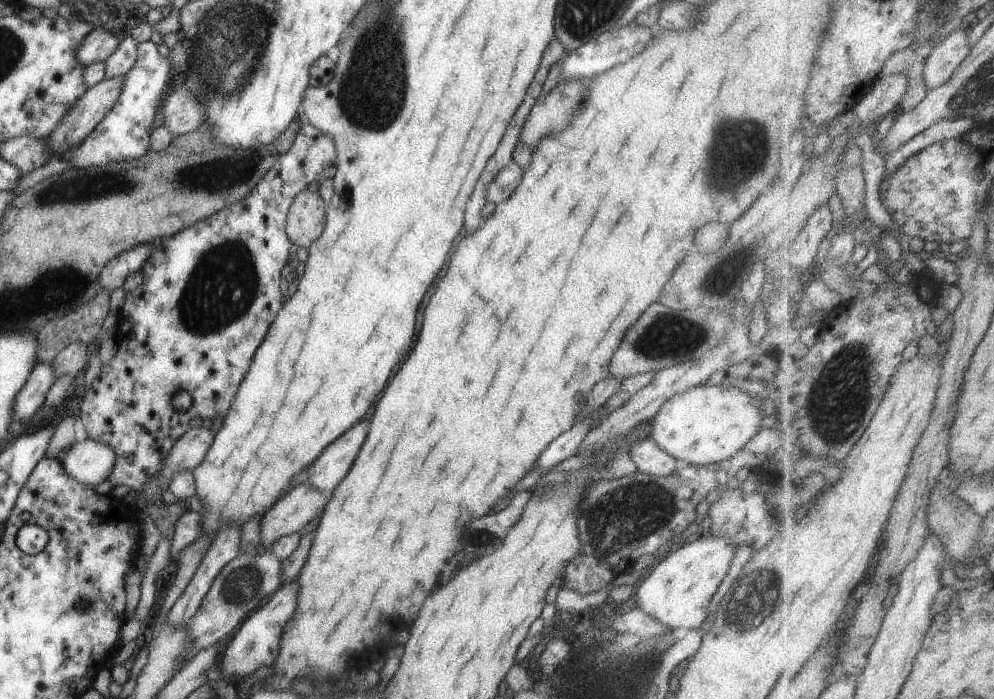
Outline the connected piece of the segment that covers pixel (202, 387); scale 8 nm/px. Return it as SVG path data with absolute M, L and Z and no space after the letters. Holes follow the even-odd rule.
M303 122L298 128L290 147L278 156L273 166L265 172L258 180L258 183L240 201L219 210L219 212L215 212L213 216L207 216L205 220L194 222L175 234L152 241L155 246L149 253L147 260L144 260L139 268L142 271L142 282L134 290L125 292L123 304L121 304L118 311L116 332L113 336L117 342L115 355L108 362L101 365L99 375L93 379L89 388L85 390L79 404L78 417L86 430L86 434L89 438L110 446L115 453L116 459L107 478L113 486L123 484L123 486L127 486L127 488L131 488L132 491L139 494L144 483L150 479L149 477L159 472L162 465L161 461L169 452L171 445L177 438L187 432L191 418L199 416L201 420L204 418L213 420L215 417L223 418L226 415L243 375L249 368L253 353L261 344L268 326L273 322L273 318L277 316L277 310L283 306L283 294L279 290L279 272L281 272L281 267L287 260L289 246L291 245L284 231L288 206L291 204L293 197L305 189L305 186L310 182L319 183L321 179L332 178L336 171L335 158L336 152L333 139L330 139L329 135L319 132L318 128L315 128L312 124ZM179 390L189 392L189 396L192 398L190 406L185 411L176 411L171 405L171 396Z

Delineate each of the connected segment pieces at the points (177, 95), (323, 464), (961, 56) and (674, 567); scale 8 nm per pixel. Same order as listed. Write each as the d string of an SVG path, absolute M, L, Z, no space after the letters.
M181 86L167 91L159 111L163 112L163 125L173 137L194 131L206 122L203 104L193 91Z
M357 422L349 430L345 430L345 434L333 440L333 444L329 444L325 452L321 452L321 456L317 456L308 466L306 481L328 495L351 468L355 454L365 440L365 434L367 422Z
M962 26L932 48L926 54L924 63L924 79L928 90L934 91L947 84L971 53L969 32L963 32Z
M700 533L699 538L695 536L692 540L685 542L677 550L670 552L645 576L637 590L635 590L635 604L645 614L657 619L661 624L667 625L674 631L699 628L699 625L706 619L709 612L709 600L713 593L717 591L722 578L730 567L735 549L729 541L723 537L711 537L705 533Z

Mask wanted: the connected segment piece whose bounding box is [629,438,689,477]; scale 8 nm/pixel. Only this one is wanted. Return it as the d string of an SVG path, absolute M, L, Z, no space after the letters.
M649 438L633 443L629 455L637 471L658 477L664 477L689 465L685 461L678 461L669 456Z

